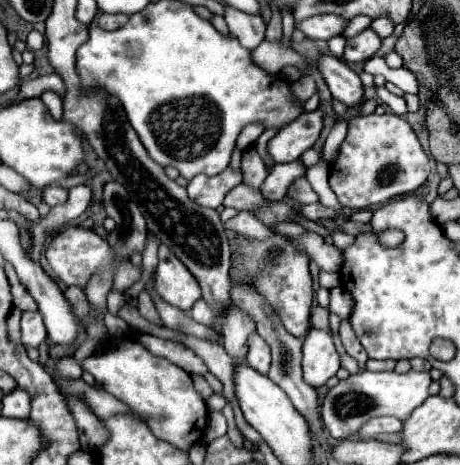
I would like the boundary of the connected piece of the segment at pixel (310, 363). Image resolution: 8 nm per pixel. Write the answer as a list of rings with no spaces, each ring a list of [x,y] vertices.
[[[311,328],[303,340],[303,374],[313,388],[323,386],[339,370],[339,354],[327,330]]]

